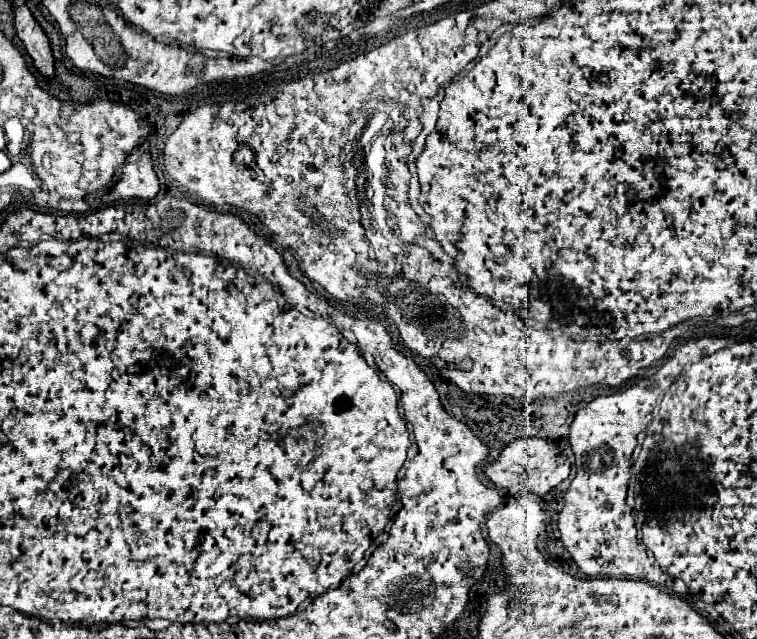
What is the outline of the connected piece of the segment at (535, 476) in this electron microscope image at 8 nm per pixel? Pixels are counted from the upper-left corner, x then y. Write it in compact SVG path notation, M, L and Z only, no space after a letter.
M527 437L527 439L515 439L511 441L501 457L497 459L497 463L489 465L485 469L485 475L497 485L497 487L505 487L511 495L517 493L535 493L535 495L545 495L549 493L553 487L557 487L561 481L567 479L569 475L569 459L563 455L561 459L561 451L539 437Z

